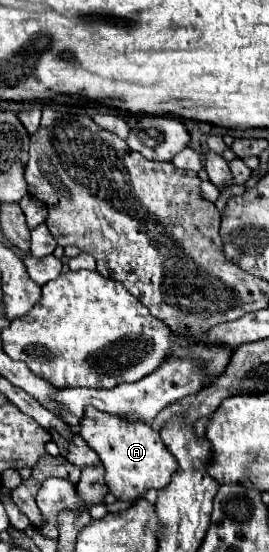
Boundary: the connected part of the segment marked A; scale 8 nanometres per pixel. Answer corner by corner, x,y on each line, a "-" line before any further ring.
90,406
86,408
84,418
80,422
80,436
100,456
106,468
106,486
110,494
116,496
116,500
136,502
150,488
166,488
170,484
172,474
178,470
178,462
166,450
164,442
160,440
160,434
150,430
150,426
144,422
128,424
114,414
106,414

